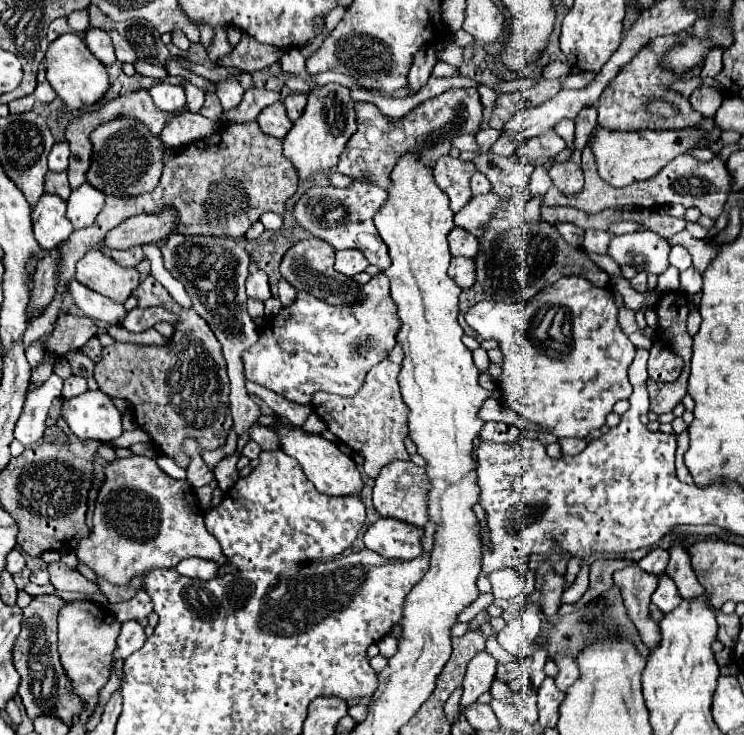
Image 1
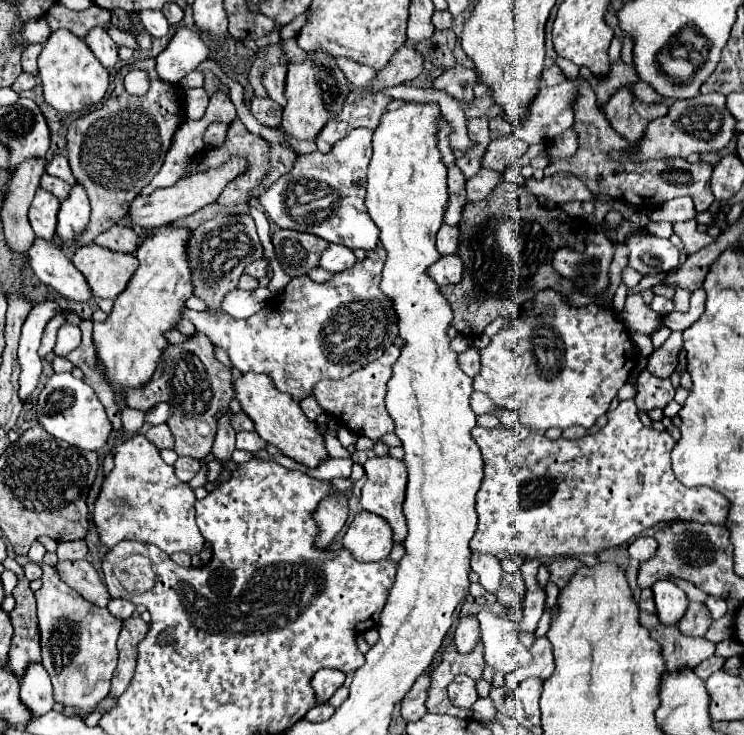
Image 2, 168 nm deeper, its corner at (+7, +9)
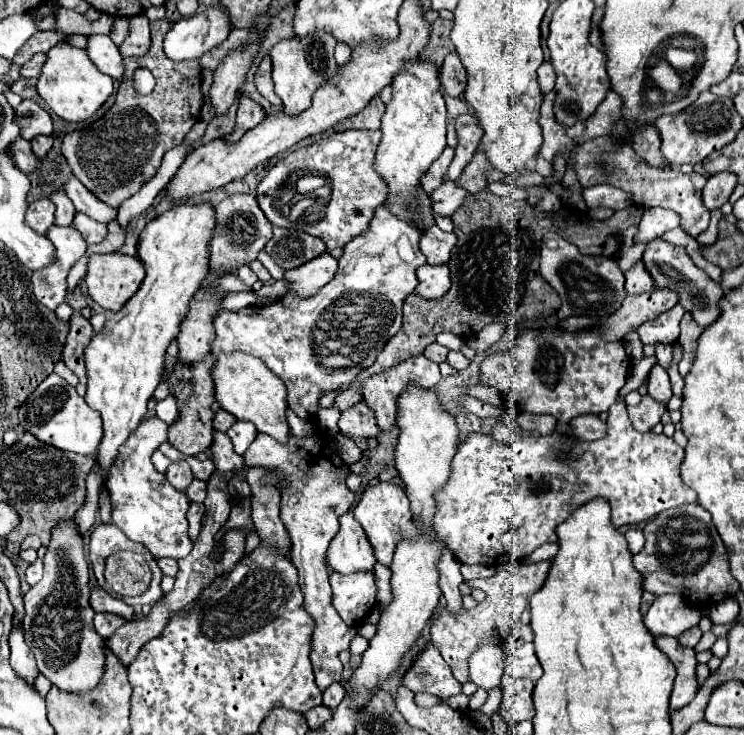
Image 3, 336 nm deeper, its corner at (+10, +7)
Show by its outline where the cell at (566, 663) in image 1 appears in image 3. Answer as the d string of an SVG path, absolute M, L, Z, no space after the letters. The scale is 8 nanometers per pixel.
M524 643L520 649L516 649L512 655L506 659L506 669L514 671L514 677L530 677L530 679L540 679L542 677L542 667L534 651L534 643Z

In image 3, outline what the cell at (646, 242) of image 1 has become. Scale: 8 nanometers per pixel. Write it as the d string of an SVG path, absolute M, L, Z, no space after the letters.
M654 239L654 241L650 241L648 247L646 247L646 251L644 251L644 255L642 255L642 263L644 263L646 271L652 275L652 279L656 281L656 285L660 285L660 287L670 287L670 289L674 289L676 293L680 293L680 305L682 305L686 311L692 313L694 321L696 321L702 329L716 321L716 317L720 315L718 301L722 299L724 291L722 291L720 285L714 283L702 269L698 269L682 249L670 245L670 243L662 241L662 239Z

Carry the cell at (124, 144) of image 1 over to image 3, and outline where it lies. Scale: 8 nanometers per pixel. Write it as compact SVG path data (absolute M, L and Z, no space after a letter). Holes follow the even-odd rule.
M166 19L150 23L152 45L146 55L124 59L126 71L114 105L100 119L68 133L62 141L62 155L66 157L74 177L88 187L96 199L114 209L138 193L140 187L156 175L164 153L180 145L184 135L200 117L200 65L198 61L172 63L164 55L162 41L170 25L172 23ZM138 67L150 69L156 79L156 87L150 95L140 95L132 89L132 73Z

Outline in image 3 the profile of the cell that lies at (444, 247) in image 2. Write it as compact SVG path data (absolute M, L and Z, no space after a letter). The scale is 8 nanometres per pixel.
M432 225L420 239L420 251L426 255L430 265L440 265L440 263L448 263L450 259L450 251L456 245L456 235L454 233L446 233L440 227Z

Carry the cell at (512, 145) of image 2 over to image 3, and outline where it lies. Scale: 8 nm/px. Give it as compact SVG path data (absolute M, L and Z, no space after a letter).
M478 149L476 155L474 155L474 159L472 159L472 163L470 163L470 165L464 169L464 173L460 175L458 183L460 183L464 189L468 189L470 193L478 193L478 191L482 191L482 189L488 187L486 173L488 173L490 169L492 169L492 163L488 161L486 153L484 153L482 149Z

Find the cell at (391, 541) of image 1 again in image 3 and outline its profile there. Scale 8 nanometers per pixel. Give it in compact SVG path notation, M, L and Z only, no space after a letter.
M352 511L340 517L340 531L330 543L326 563L332 571L340 571L344 575L374 567L374 549Z

